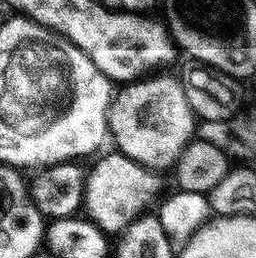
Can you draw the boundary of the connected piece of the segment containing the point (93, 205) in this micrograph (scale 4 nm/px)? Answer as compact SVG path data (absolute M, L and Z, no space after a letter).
M108 151L99 157L101 160L93 166L92 172L90 168L90 175L86 180L83 209L86 211L87 219L94 221L101 230L109 234L115 232L120 234L136 219L157 207L164 184L160 181L159 171L142 166L118 151Z

